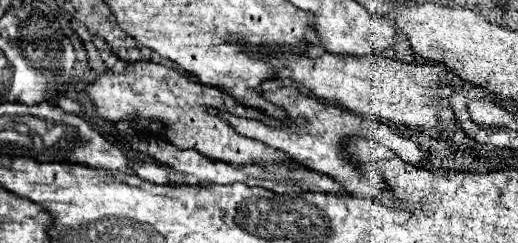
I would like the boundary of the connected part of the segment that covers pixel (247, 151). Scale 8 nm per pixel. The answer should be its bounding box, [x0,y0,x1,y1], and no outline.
[84,61,288,165]

